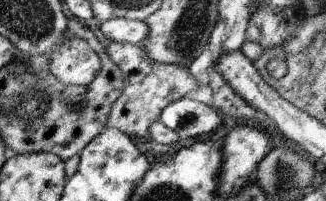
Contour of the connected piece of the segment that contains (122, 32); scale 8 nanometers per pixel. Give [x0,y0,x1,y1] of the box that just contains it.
[100,17,148,45]

